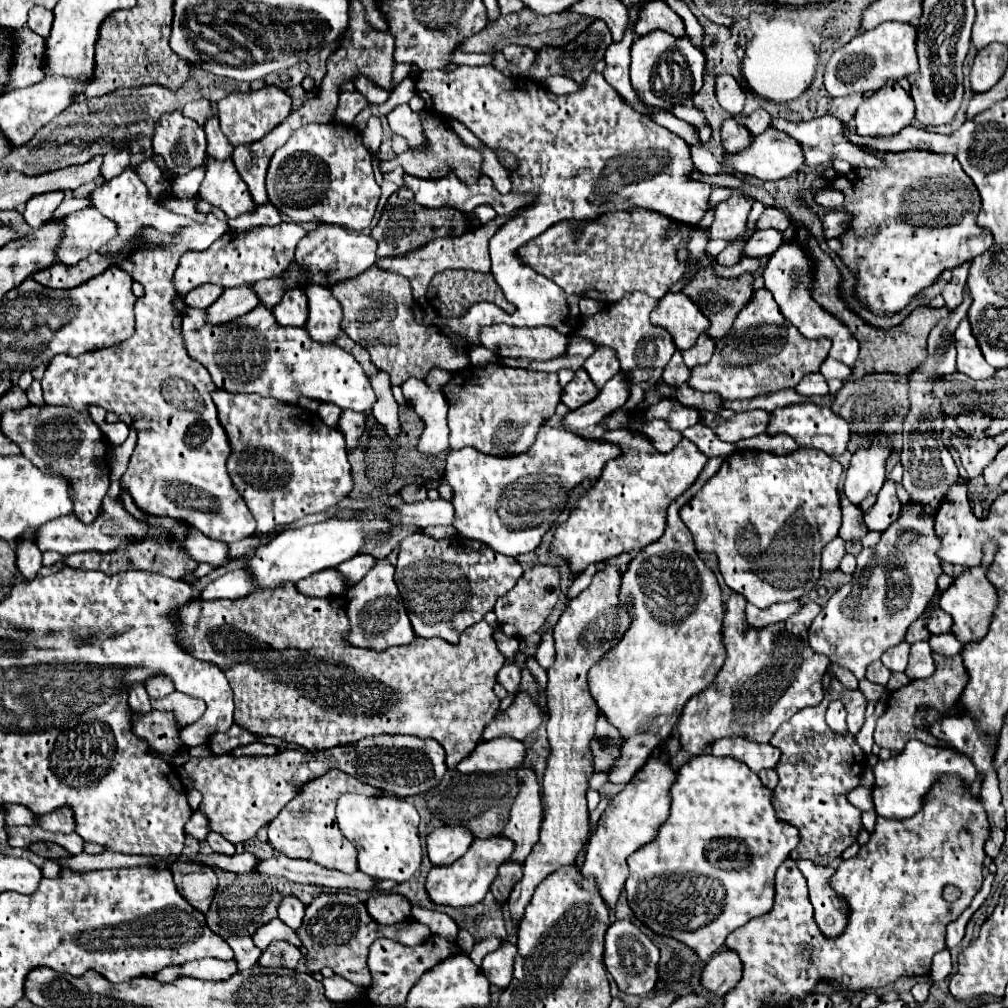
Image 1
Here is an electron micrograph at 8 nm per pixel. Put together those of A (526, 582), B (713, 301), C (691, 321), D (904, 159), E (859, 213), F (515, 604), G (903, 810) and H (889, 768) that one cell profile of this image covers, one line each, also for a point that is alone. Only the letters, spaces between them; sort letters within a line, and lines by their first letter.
A F
B
C
D E
G H

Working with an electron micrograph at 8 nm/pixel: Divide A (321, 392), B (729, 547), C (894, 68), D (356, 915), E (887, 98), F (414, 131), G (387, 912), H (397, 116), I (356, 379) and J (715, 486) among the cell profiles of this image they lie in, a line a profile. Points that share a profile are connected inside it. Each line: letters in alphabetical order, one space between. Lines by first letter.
A I
B J
C
D
E
F H
G

